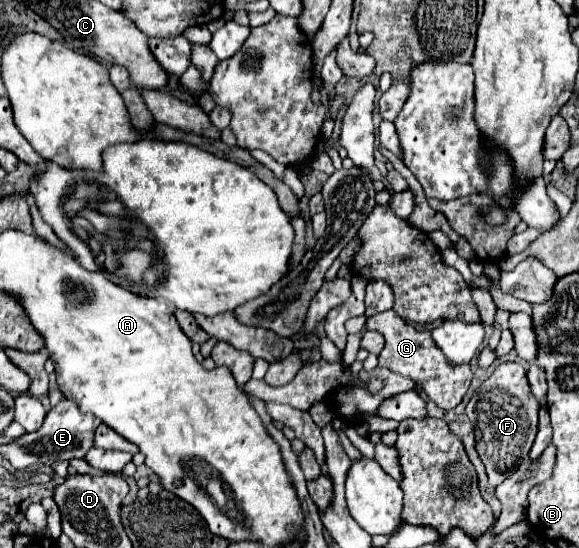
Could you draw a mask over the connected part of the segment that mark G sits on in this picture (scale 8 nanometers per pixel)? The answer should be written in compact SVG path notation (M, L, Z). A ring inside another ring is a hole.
M385 310L385 312L379 312L371 318L367 318L365 328L375 330L375 332L383 334L383 338L385 338L385 348L379 354L381 368L389 368L401 376L409 376L411 380L415 380L419 390L443 410L451 410L463 400L463 396L471 384L473 372L471 372L469 364L451 366L445 360L445 356L441 356L441 350L435 348L429 330L419 330L417 326L401 320L393 310Z

